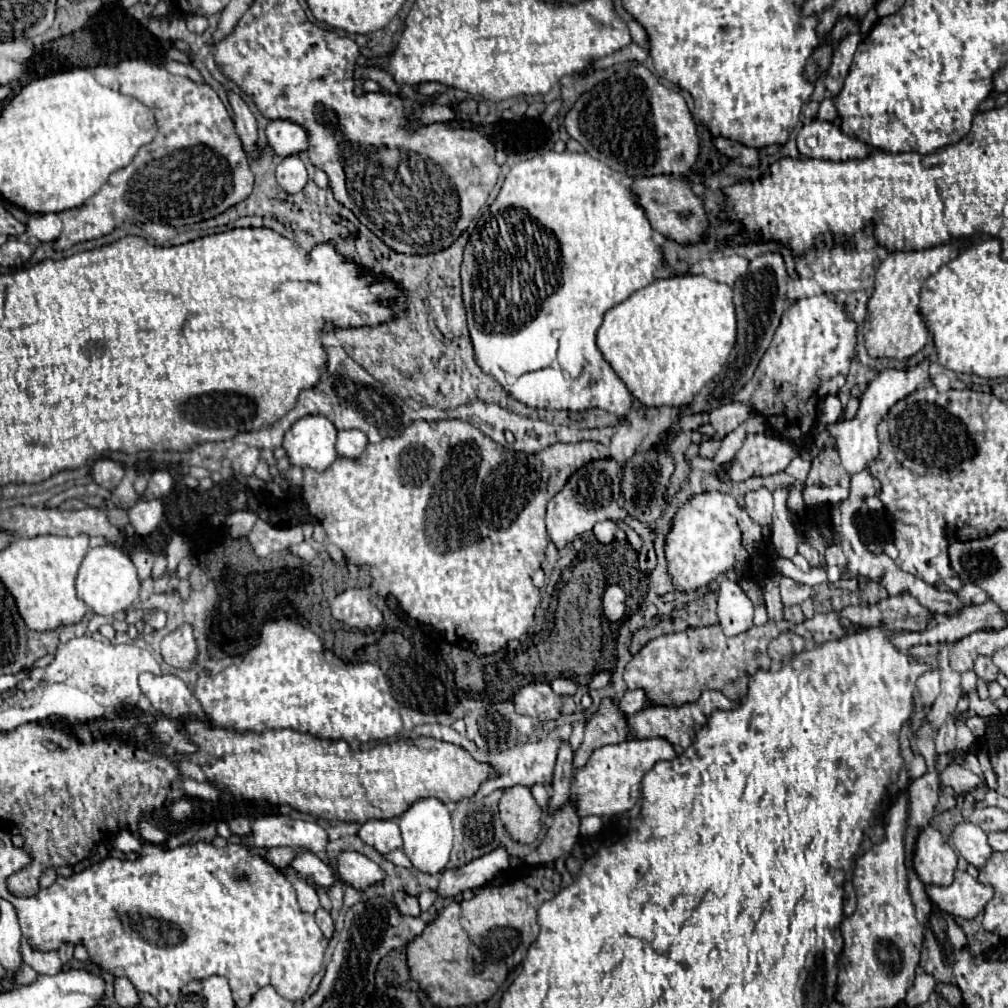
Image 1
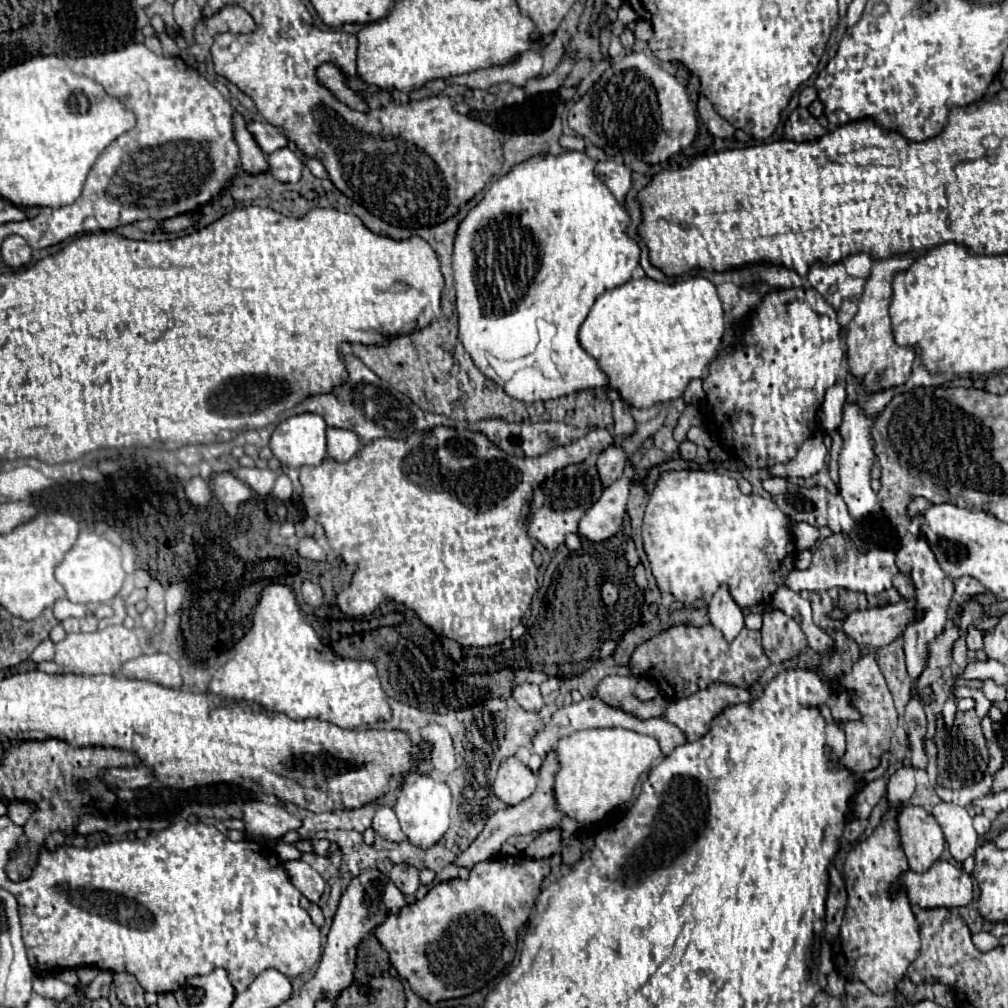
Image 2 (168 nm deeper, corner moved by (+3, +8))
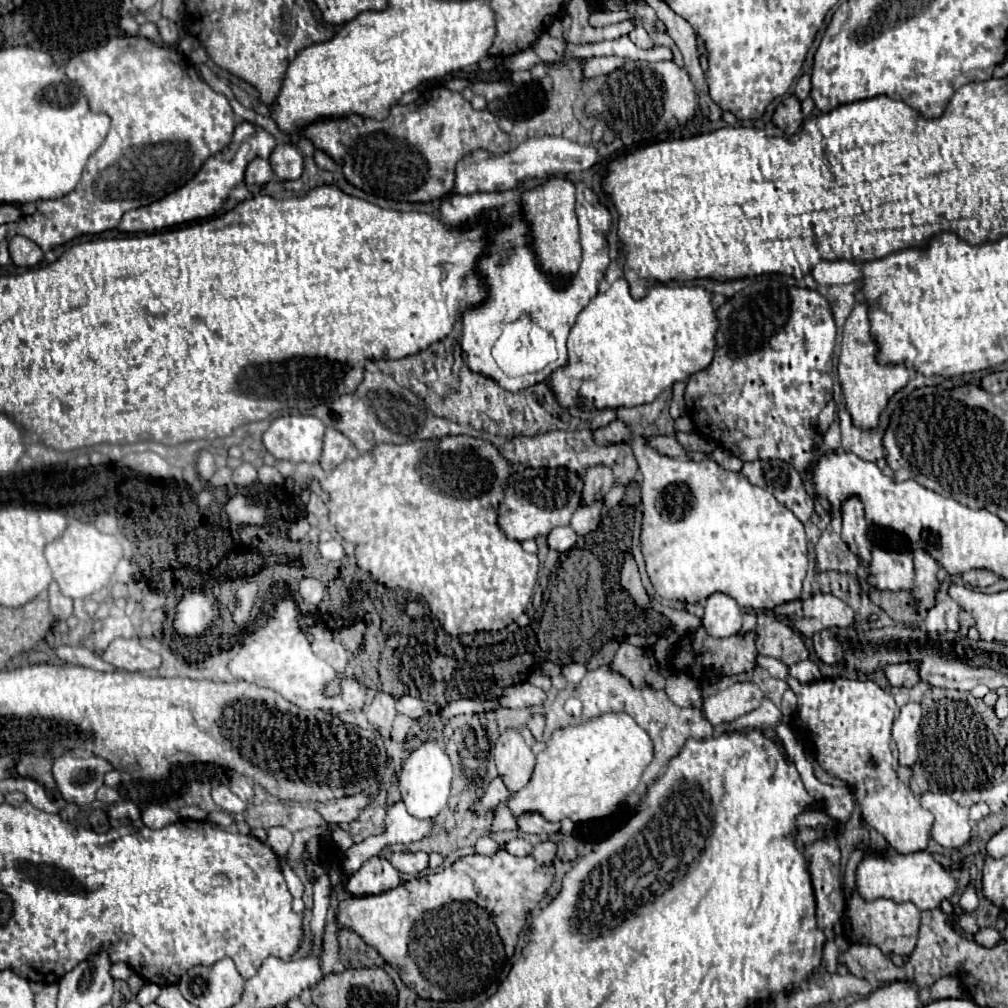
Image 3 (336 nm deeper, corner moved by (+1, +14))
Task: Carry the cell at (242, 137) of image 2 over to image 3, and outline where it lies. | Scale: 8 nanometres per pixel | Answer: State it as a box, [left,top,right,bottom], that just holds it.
[246,158,274,186]

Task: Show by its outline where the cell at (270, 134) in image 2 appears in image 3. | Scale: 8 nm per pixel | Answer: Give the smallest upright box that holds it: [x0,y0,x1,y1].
[116,122,276,232]

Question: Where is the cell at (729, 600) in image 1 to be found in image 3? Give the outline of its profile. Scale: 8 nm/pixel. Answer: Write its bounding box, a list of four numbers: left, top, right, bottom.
[702,592,742,638]

